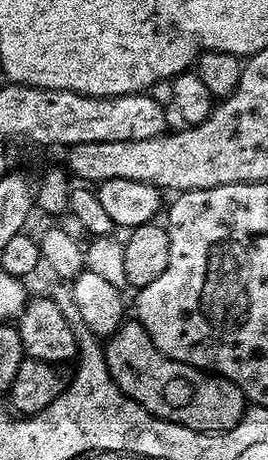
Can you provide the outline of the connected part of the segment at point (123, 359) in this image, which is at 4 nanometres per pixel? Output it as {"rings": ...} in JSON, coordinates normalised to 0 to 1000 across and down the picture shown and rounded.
{"rings":[[[463,698],[448,707],[396,739],[392,770],[429,835],[560,902],[634,920],[776,941],[851,937],[907,913],[907,896],[929,883],[907,848],[869,828],[608,772],[511,698]]]}

